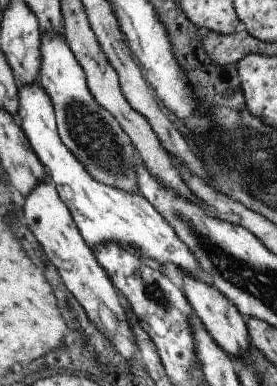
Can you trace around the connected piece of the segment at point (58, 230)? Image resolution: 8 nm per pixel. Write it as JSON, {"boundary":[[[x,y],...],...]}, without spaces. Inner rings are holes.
{"boundary":[[[48,178],[41,181],[26,197],[22,205],[23,224],[40,244],[45,256],[55,266],[65,288],[81,305],[86,319],[93,324],[116,351],[125,359],[135,356],[135,342],[132,337],[122,298],[112,285],[106,272],[97,264],[93,250],[79,234],[67,207],[58,197],[54,184]]]}

